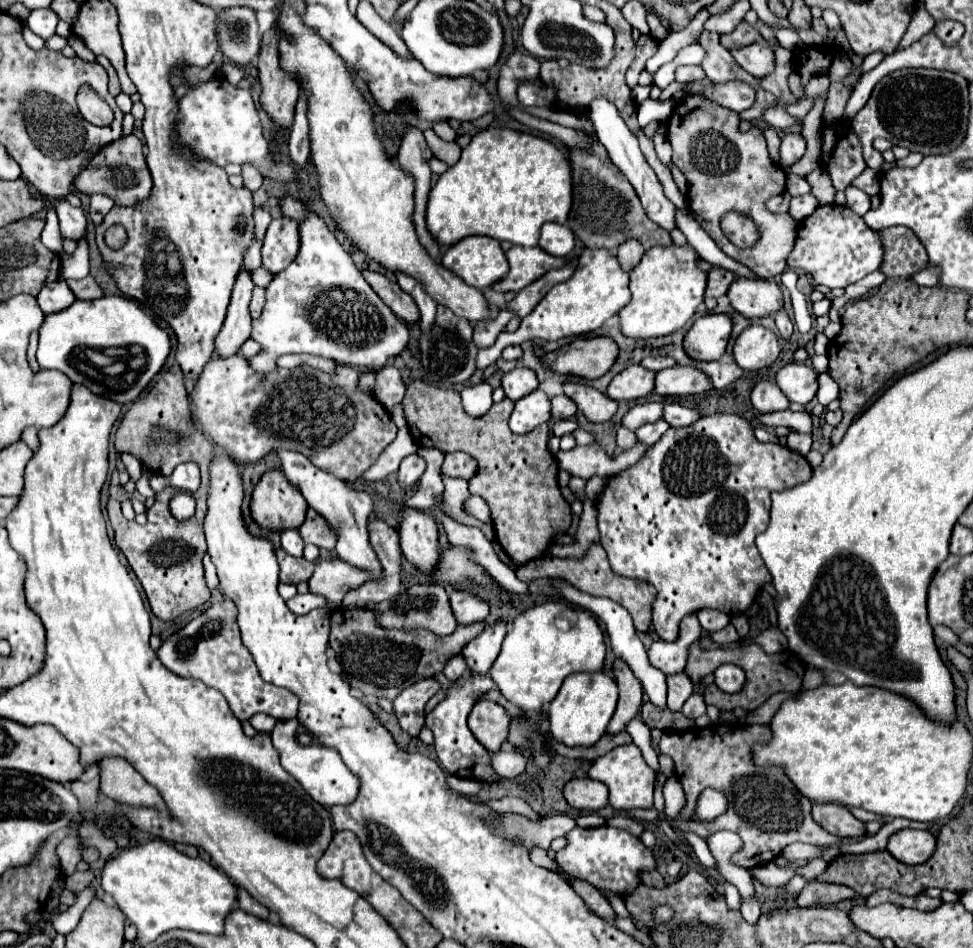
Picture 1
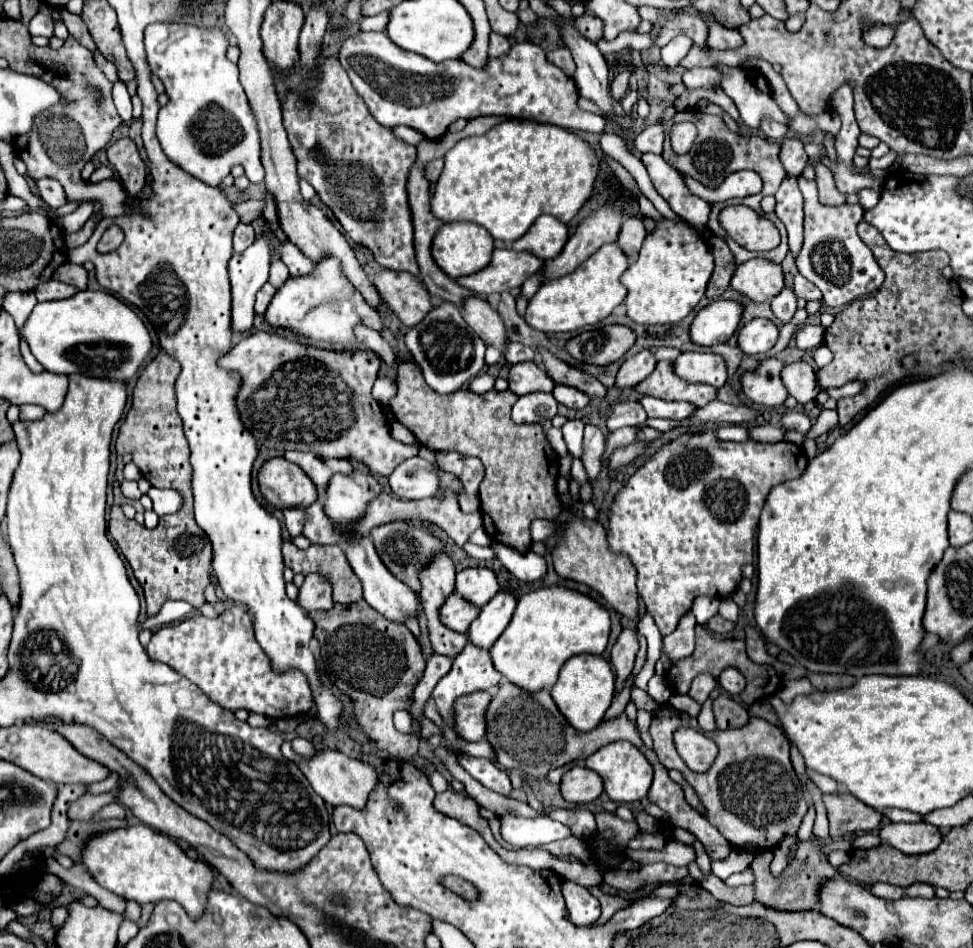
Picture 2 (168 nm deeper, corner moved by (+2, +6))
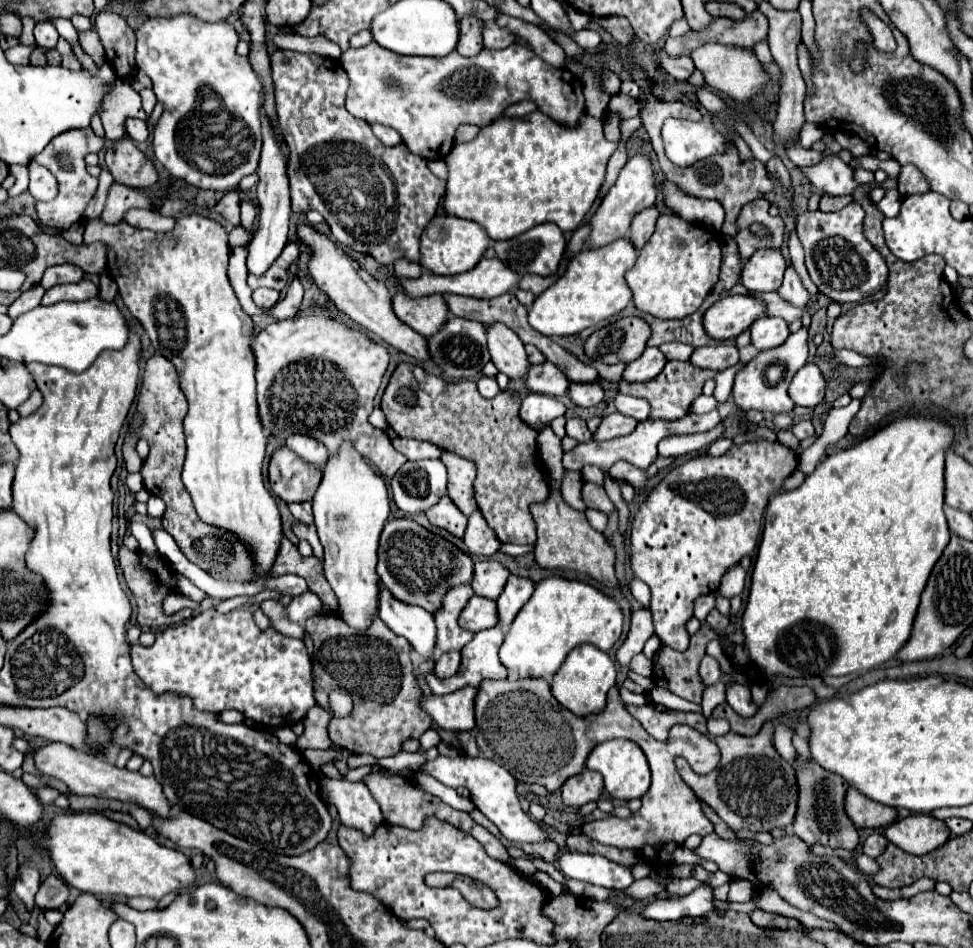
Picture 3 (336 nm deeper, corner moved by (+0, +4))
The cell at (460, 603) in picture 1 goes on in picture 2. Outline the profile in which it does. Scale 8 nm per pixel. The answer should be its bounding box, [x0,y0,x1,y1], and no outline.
[456,568,500,606]

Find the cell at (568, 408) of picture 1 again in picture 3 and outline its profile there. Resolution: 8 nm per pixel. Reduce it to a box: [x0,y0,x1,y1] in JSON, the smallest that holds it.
[568,384,604,408]

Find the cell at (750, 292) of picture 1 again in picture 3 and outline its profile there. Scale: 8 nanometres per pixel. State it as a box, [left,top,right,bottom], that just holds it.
[740,250,784,292]

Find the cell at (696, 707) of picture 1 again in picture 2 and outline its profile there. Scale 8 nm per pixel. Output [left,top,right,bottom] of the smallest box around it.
[690,674,718,704]

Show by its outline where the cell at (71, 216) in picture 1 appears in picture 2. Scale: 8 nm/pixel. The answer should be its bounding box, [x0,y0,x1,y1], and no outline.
[36,178,66,208]

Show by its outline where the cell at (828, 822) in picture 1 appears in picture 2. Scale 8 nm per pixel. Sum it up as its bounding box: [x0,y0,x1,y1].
[824,794,882,840]

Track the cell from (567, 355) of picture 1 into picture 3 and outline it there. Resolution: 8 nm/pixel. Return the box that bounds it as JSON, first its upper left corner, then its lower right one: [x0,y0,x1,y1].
[584,318,650,364]

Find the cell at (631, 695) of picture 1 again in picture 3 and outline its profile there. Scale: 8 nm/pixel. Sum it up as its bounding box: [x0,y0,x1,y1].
[616,610,654,668]

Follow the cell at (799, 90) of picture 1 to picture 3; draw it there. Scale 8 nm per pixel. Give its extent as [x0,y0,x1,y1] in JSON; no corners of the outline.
[754,42,774,65]

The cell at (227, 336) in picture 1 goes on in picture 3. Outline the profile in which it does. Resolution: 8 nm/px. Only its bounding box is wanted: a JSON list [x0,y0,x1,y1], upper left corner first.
[248,114,292,276]

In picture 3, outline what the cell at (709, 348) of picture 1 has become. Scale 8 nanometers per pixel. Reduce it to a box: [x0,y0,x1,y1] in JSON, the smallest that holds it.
[704,296,764,340]

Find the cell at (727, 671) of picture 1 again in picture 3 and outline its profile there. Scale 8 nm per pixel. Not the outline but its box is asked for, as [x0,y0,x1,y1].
[726,684,758,716]

